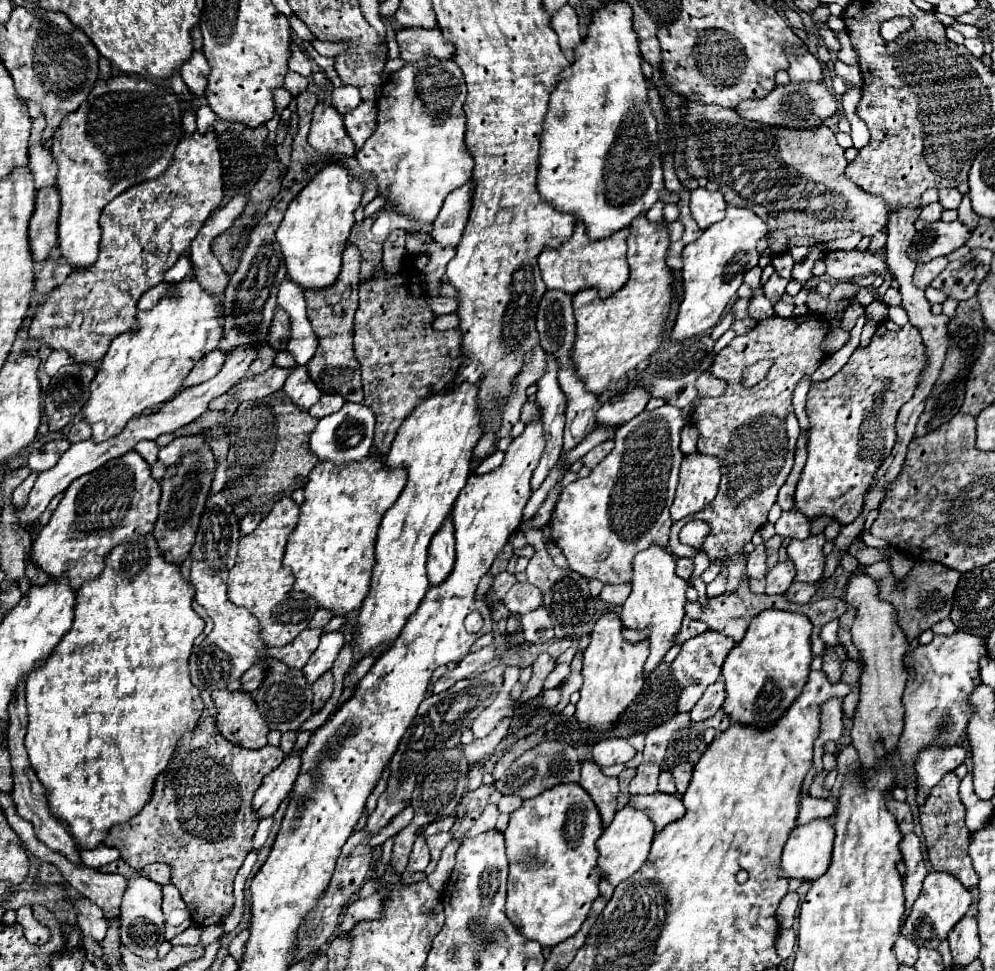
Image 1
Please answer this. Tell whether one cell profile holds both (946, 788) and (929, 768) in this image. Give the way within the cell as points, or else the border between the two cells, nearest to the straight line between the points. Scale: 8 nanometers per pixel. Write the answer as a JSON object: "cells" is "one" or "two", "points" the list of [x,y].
{"cells":"two","points":[[920,808],[925,806],[933,787],[941,781],[945,773],[955,772]]}

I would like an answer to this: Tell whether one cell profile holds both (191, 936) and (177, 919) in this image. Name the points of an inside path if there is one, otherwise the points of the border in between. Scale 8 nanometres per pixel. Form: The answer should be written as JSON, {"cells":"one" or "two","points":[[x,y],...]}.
{"cells":"two","points":[[169,940],[179,935],[180,933],[183,933],[188,927],[191,927],[191,925],[194,924]]}

